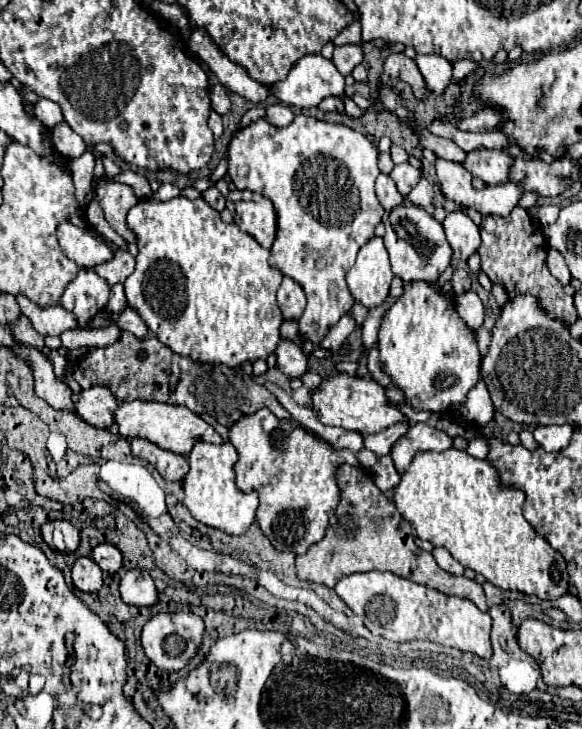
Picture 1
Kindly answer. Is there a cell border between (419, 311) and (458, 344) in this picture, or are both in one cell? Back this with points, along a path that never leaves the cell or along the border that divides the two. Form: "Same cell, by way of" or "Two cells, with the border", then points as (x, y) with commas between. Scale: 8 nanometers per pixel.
Same cell, by way of (438, 328)

